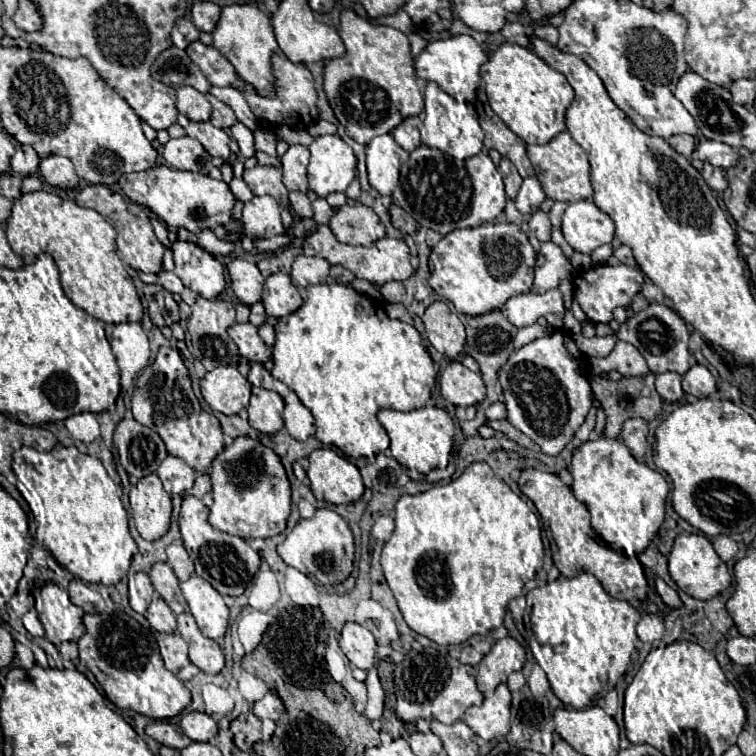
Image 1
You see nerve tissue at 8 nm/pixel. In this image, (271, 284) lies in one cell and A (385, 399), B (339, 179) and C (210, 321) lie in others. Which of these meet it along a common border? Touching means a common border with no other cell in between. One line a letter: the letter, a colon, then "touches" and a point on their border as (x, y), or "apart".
A: touches (296, 308)
B: apart
C: apart

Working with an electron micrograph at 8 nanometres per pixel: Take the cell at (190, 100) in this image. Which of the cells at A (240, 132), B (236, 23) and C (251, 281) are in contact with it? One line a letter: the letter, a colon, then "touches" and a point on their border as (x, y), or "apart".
A: apart
B: apart
C: apart

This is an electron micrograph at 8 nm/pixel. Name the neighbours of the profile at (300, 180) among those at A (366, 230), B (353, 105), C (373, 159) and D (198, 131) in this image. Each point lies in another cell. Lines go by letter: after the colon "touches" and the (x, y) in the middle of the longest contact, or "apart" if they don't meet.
A: apart
B: apart
C: apart
D: apart

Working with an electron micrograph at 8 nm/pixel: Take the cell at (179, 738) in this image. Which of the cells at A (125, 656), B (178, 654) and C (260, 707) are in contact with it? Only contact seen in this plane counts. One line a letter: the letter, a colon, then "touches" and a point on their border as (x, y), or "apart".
A: touches (158, 719)
B: apart
C: apart

